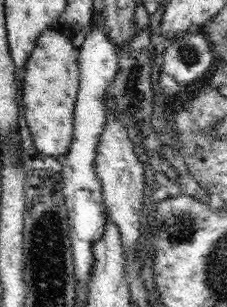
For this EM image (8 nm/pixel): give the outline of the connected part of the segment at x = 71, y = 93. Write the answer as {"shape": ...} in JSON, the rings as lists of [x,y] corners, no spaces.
{"shape":[[[56,27],[45,28],[24,67],[22,100],[25,131],[32,136],[35,147],[46,156],[65,155],[73,141],[74,107],[80,82],[78,60],[73,57],[75,48]]]}

